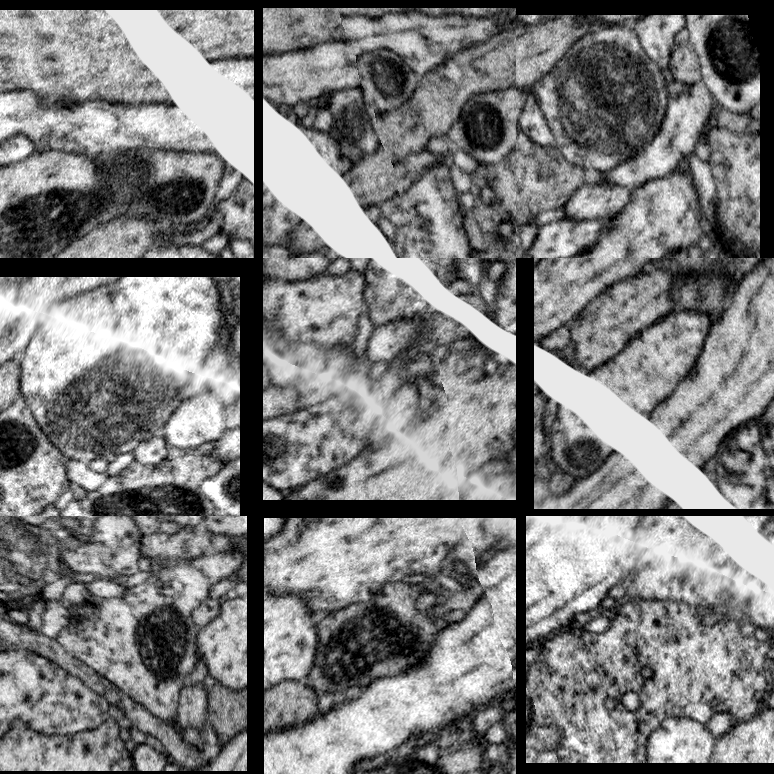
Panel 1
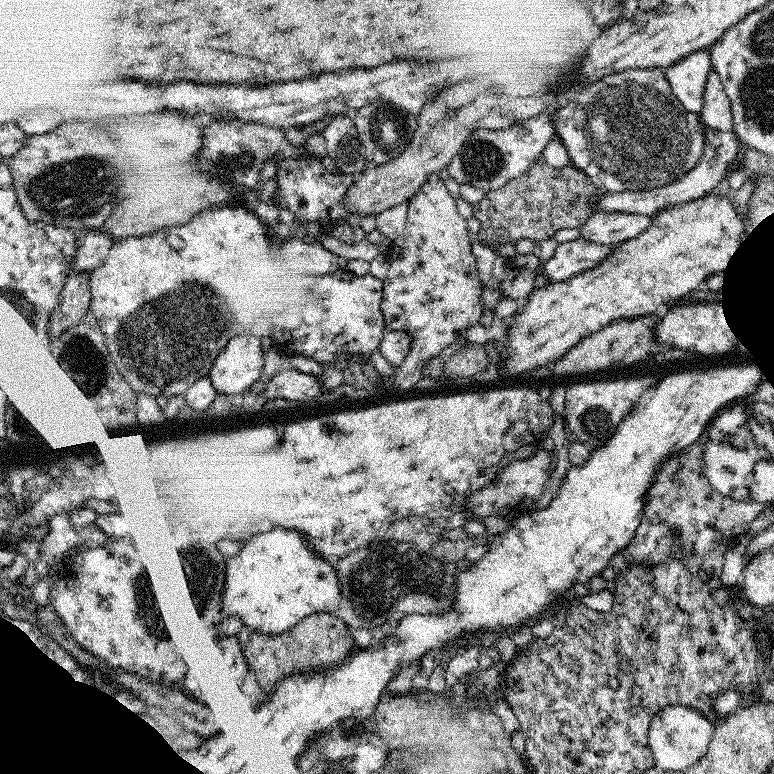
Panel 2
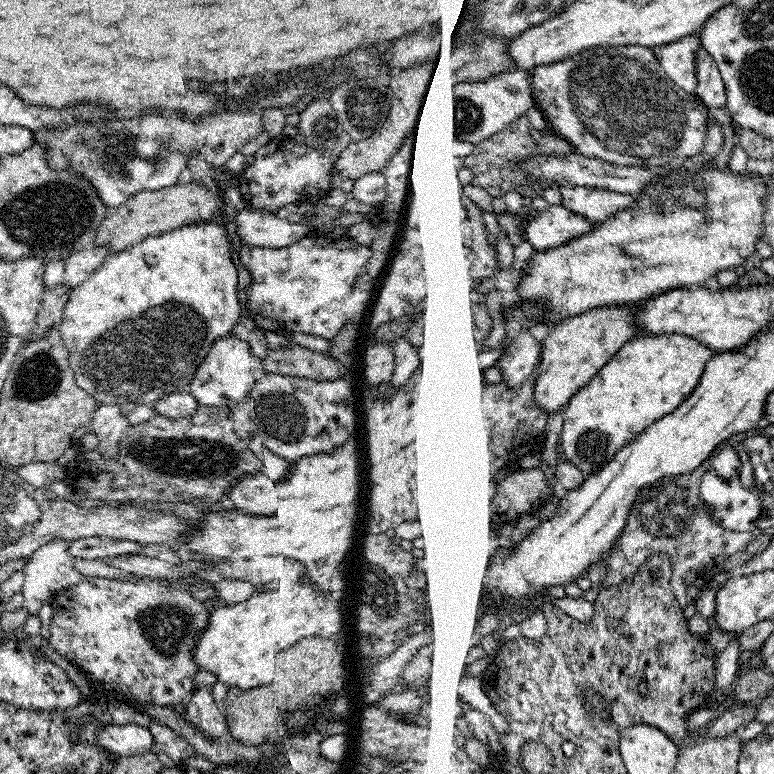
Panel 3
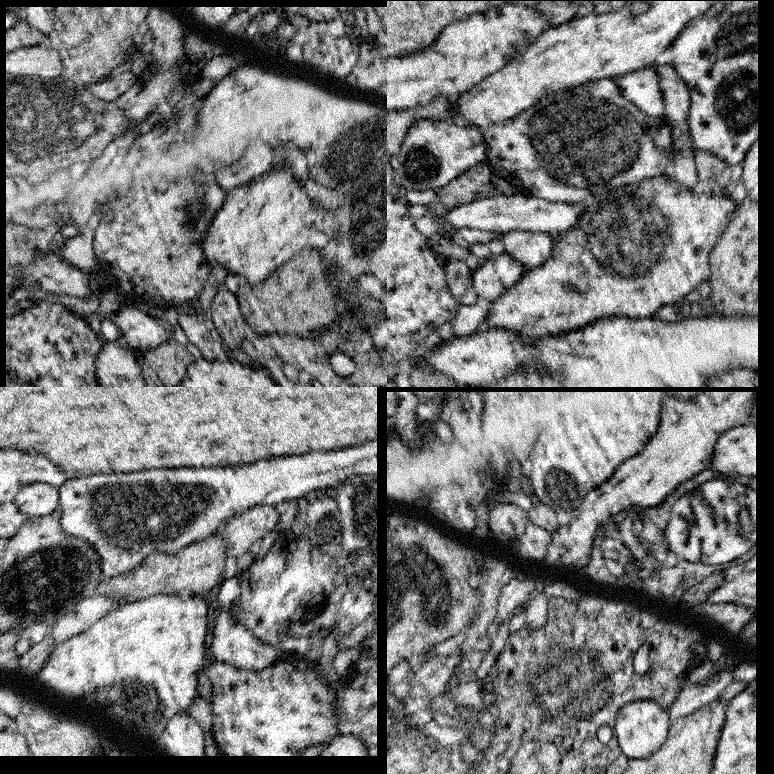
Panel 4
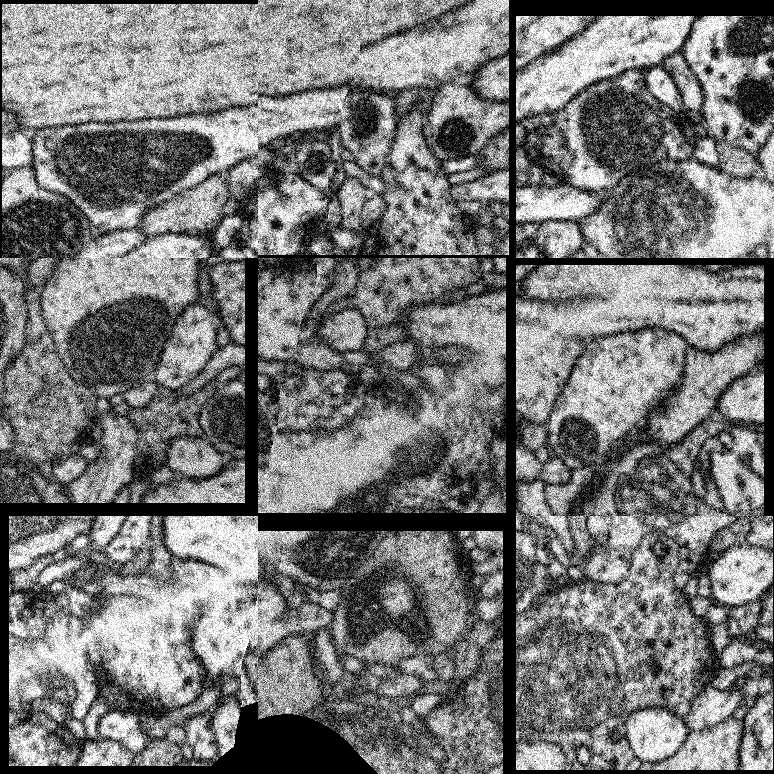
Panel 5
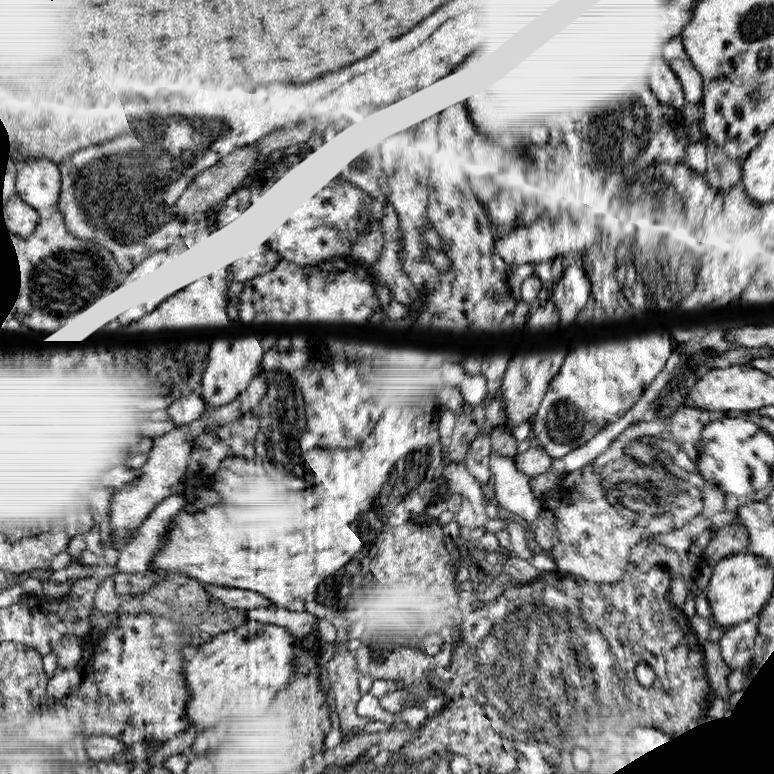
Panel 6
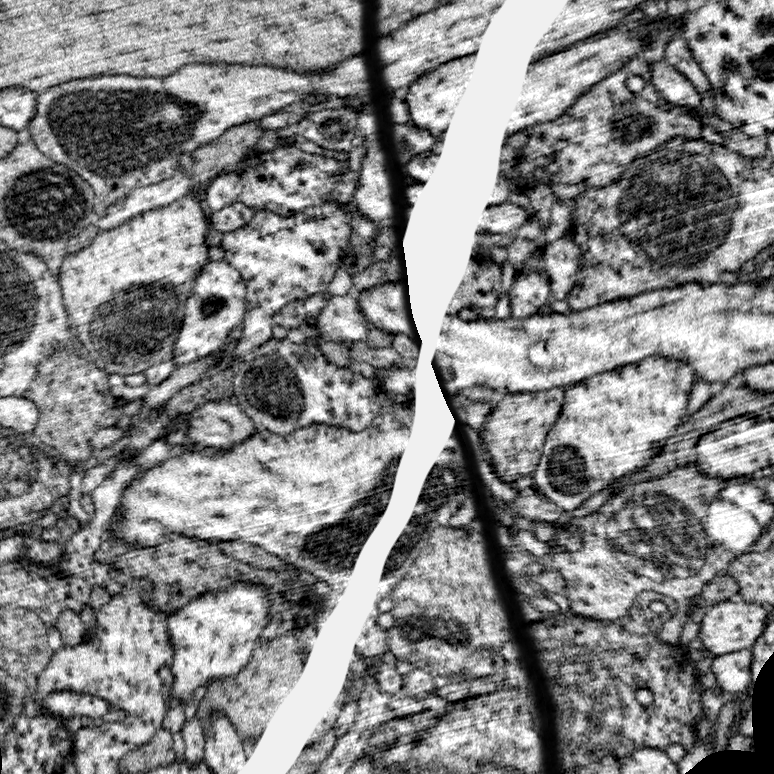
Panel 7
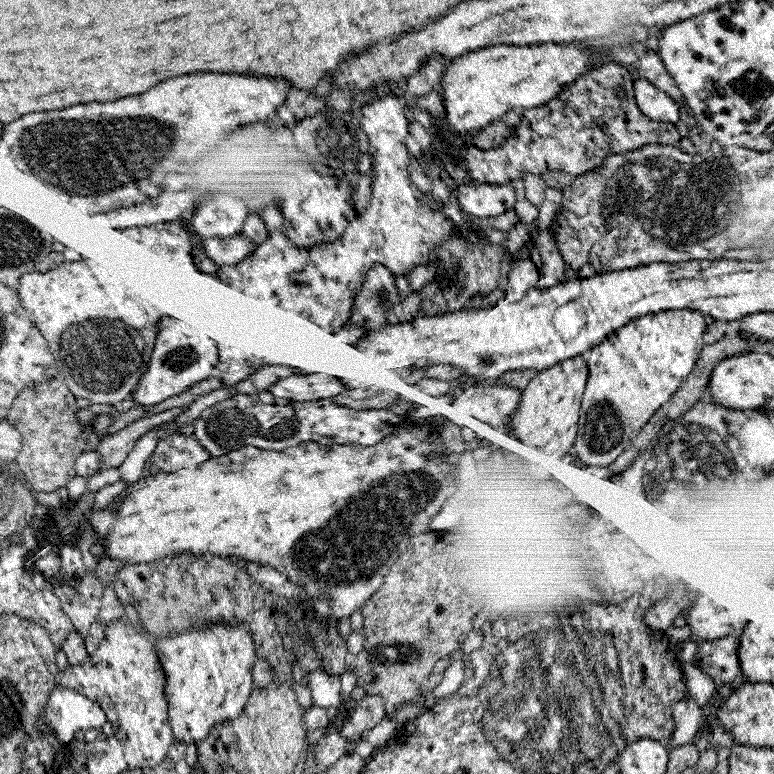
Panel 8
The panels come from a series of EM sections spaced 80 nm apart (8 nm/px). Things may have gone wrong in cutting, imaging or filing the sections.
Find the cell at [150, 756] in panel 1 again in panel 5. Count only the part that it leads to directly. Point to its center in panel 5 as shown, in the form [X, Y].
[125, 727]

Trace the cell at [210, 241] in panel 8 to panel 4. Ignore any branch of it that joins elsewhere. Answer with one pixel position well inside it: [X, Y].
[227, 642]

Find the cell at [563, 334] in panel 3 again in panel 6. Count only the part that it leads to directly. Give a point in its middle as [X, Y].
[534, 364]

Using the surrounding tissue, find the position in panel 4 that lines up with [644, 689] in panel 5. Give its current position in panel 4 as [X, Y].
[630, 684]

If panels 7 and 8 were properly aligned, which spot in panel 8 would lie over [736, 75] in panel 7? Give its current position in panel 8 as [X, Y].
[719, 97]

